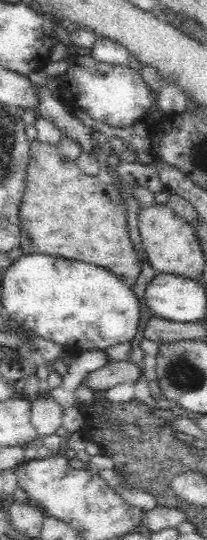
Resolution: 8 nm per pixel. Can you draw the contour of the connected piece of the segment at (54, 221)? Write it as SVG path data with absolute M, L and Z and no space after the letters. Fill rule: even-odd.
M38 139L33 140L29 143L31 161L27 165L27 177L25 177L25 193L23 193L23 201L19 205L19 221L20 221L20 247L24 254L44 254L44 255L57 255L63 257L64 259L78 260L86 263L91 263L99 267L103 267L111 274L118 276L123 281L131 283L137 279L140 275L140 268L142 263L140 262L140 257L134 249L134 245L131 242L128 225L127 225L127 209L125 208L125 203L121 199L121 194L119 194L118 188L115 184L109 182L103 175L92 176L89 174L84 174L80 170L80 167L73 160L65 160L62 155L59 155L59 150L56 145L51 145L50 143L41 143Z

